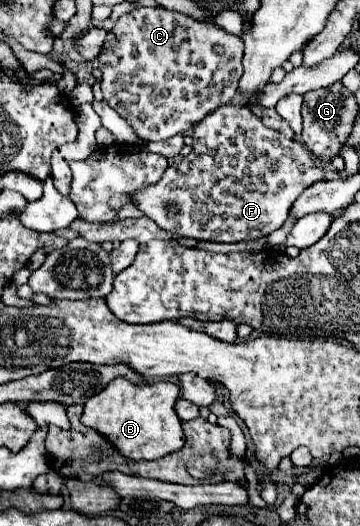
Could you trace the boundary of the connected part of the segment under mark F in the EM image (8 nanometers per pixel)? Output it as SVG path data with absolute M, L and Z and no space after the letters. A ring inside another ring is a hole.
M225 105L207 115L193 127L193 151L181 161L167 167L165 175L153 187L137 195L137 207L161 229L191 237L197 241L239 243L261 239L277 231L289 217L289 209L303 189L323 179L323 169L313 163L313 155L297 141L287 139L261 123L249 107Z

